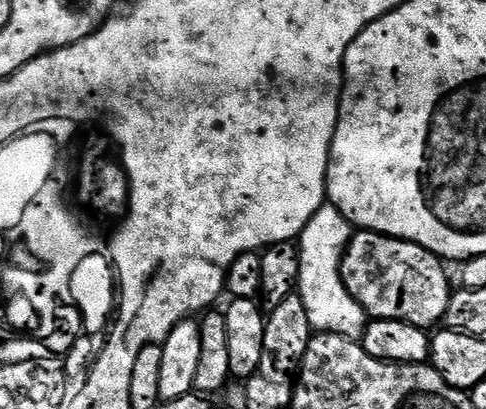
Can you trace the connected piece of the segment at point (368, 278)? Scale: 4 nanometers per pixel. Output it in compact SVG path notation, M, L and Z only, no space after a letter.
M359 231L348 243L343 257L341 273L344 285L356 301L367 310L372 318L385 321L404 321L425 330L431 325L438 326L451 302L453 286L447 278L448 266L435 254L412 241L402 241L396 237L387 237L383 233Z

